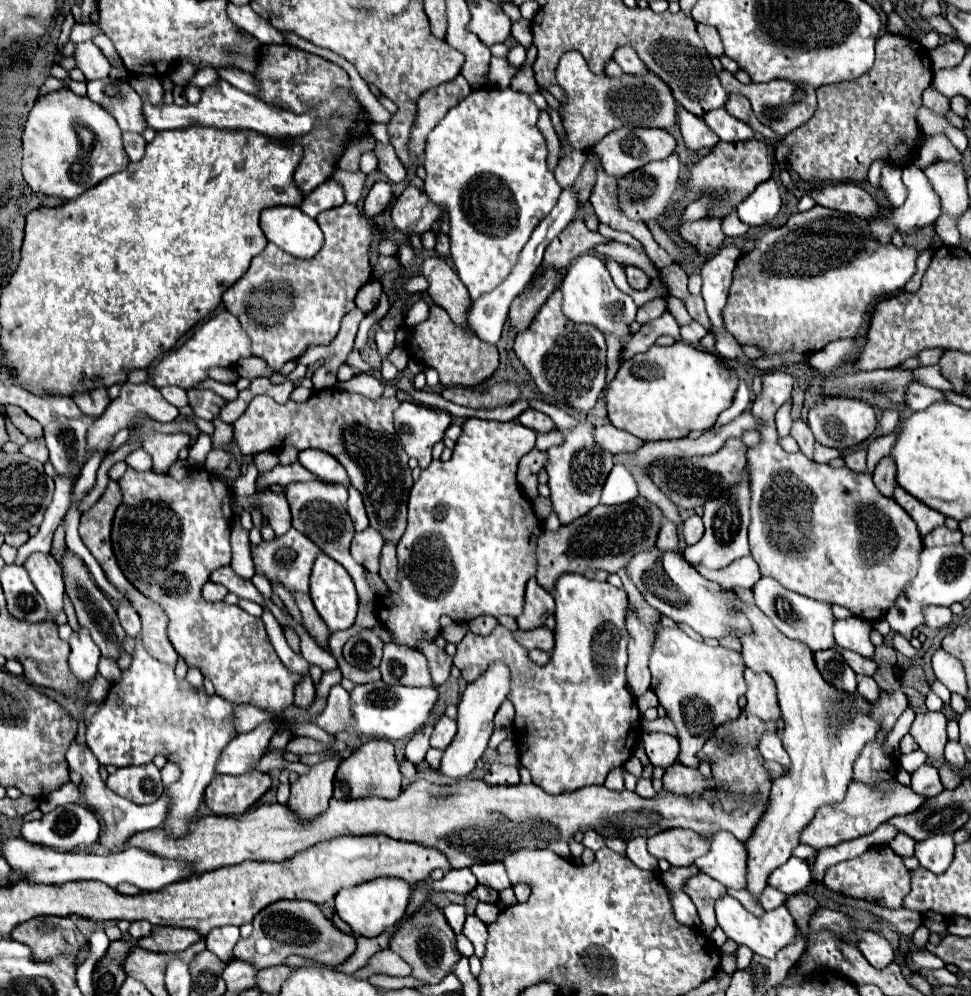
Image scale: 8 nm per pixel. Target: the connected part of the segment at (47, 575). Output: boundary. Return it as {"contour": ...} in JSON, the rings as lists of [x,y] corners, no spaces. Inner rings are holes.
{"contour":[[[35,552],[27,558],[25,570],[29,572],[35,588],[43,596],[47,604],[47,624],[55,624],[55,618],[59,612],[63,612],[63,598],[65,598],[65,586],[61,578],[61,566],[51,554]]]}

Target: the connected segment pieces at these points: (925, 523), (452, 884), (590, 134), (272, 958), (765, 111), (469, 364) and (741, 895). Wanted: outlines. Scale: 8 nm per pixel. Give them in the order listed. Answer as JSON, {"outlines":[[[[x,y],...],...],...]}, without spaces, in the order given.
{"outlines":[[[[895,488],[895,496],[893,496],[903,508],[905,512],[915,520],[921,538],[925,538],[931,530],[935,530],[937,526],[945,524],[945,516],[939,514],[937,510],[925,506],[923,502],[919,502],[917,498],[913,498],[909,492],[905,492],[903,488]]],[[[461,868],[461,870],[451,870],[445,872],[443,880],[427,882],[427,890],[431,892],[453,892],[453,894],[469,894],[473,888],[477,886],[475,876],[469,872],[469,868]]],[[[571,50],[563,54],[559,60],[557,80],[569,96],[567,104],[561,106],[561,114],[563,114],[563,126],[565,126],[567,138],[575,148],[587,150],[587,146],[599,142],[611,130],[617,130],[623,126],[669,128],[677,122],[675,118],[677,102],[671,94],[671,88],[651,72],[647,74],[647,80],[643,80],[641,76],[627,76],[627,74],[621,78],[595,76],[587,68],[587,62],[583,60],[583,56]]],[[[287,900],[279,904],[271,904],[271,908],[263,908],[259,916],[253,920],[253,934],[249,938],[241,938],[233,948],[237,960],[255,966],[257,970],[283,964],[289,954],[309,956],[317,964],[339,966],[355,952],[355,938],[347,932],[335,928],[331,920],[325,918],[323,910],[317,904],[307,900]]],[[[725,70],[719,74],[719,80],[721,80],[721,84],[725,86],[727,92],[745,94],[749,98],[751,106],[753,106],[755,116],[761,120],[761,124],[767,124],[771,130],[775,130],[781,136],[791,134],[795,128],[809,122],[815,114],[815,106],[817,106],[815,88],[811,88],[809,84],[791,84],[789,80],[773,80],[773,82],[767,82],[767,84],[753,84],[751,82],[751,84],[745,86],[733,74],[729,74]]],[[[435,304],[429,308],[429,318],[425,322],[407,330],[407,342],[403,348],[415,362],[427,368],[435,368],[445,388],[451,388],[451,386],[475,388],[485,378],[489,378],[497,370],[497,364],[499,364],[499,354],[493,344],[479,340],[479,336],[475,336],[471,328],[457,326],[449,318],[449,314],[441,306],[435,306]]],[[[727,889],[727,892],[732,897],[736,898],[741,902],[741,904],[749,911],[755,914],[755,916],[763,916],[765,914],[765,910],[757,904],[753,897],[749,894],[746,889],[741,890],[734,890],[734,889]]]]}

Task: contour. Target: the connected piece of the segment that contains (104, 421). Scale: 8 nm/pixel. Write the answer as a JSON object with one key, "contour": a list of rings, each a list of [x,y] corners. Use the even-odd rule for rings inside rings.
{"contour":[[[125,382],[125,384],[121,386],[119,398],[115,398],[115,400],[107,406],[107,410],[105,410],[105,412],[95,420],[95,424],[91,426],[91,452],[89,452],[89,456],[91,456],[93,452],[103,452],[103,450],[107,450],[111,438],[113,438],[121,428],[127,428],[129,420],[131,420],[137,412],[145,412],[145,414],[149,414],[153,420],[159,420],[159,422],[173,422],[173,420],[179,416],[179,410],[177,410],[173,404],[169,404],[153,384],[149,384],[149,382],[143,382],[143,384],[129,384],[129,382]]]}

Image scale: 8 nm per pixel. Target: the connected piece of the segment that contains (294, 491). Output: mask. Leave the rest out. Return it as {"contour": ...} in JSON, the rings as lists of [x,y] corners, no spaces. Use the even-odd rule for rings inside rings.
{"contour":[[[311,480],[311,482],[303,482],[303,484],[289,484],[285,488],[285,492],[287,492],[289,506],[291,506],[293,526],[301,534],[309,536],[327,556],[331,556],[335,562],[339,562],[349,572],[349,576],[355,582],[361,606],[367,606],[367,604],[375,602],[375,592],[371,590],[371,586],[367,582],[365,568],[355,564],[355,560],[351,558],[351,552],[349,552],[349,544],[353,540],[355,528],[353,528],[353,522],[347,514],[347,488],[345,486],[323,484],[321,480]]]}

